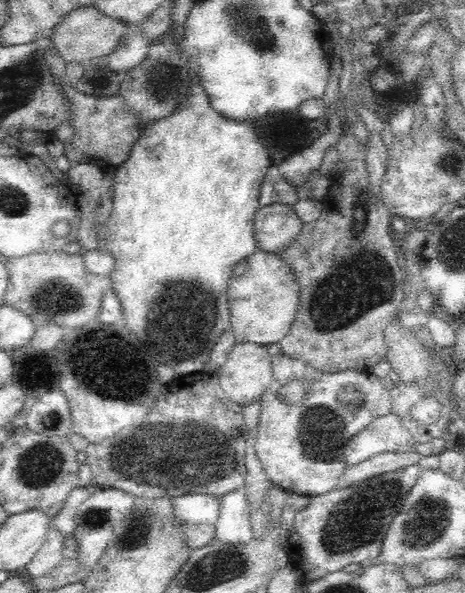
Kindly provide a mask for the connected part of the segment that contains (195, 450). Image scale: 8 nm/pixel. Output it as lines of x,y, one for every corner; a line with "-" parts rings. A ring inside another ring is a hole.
198,372
190,376
180,376
172,380
164,394
158,396
156,404
146,414
142,426
106,438
100,444
90,444
86,448
88,466
92,468
94,480
92,488
116,488
138,500
156,500
156,498
180,498
184,494
214,494
224,498
228,492
242,490
246,484
246,438
248,428
244,414
226,404
226,398
218,394
218,374
216,372

